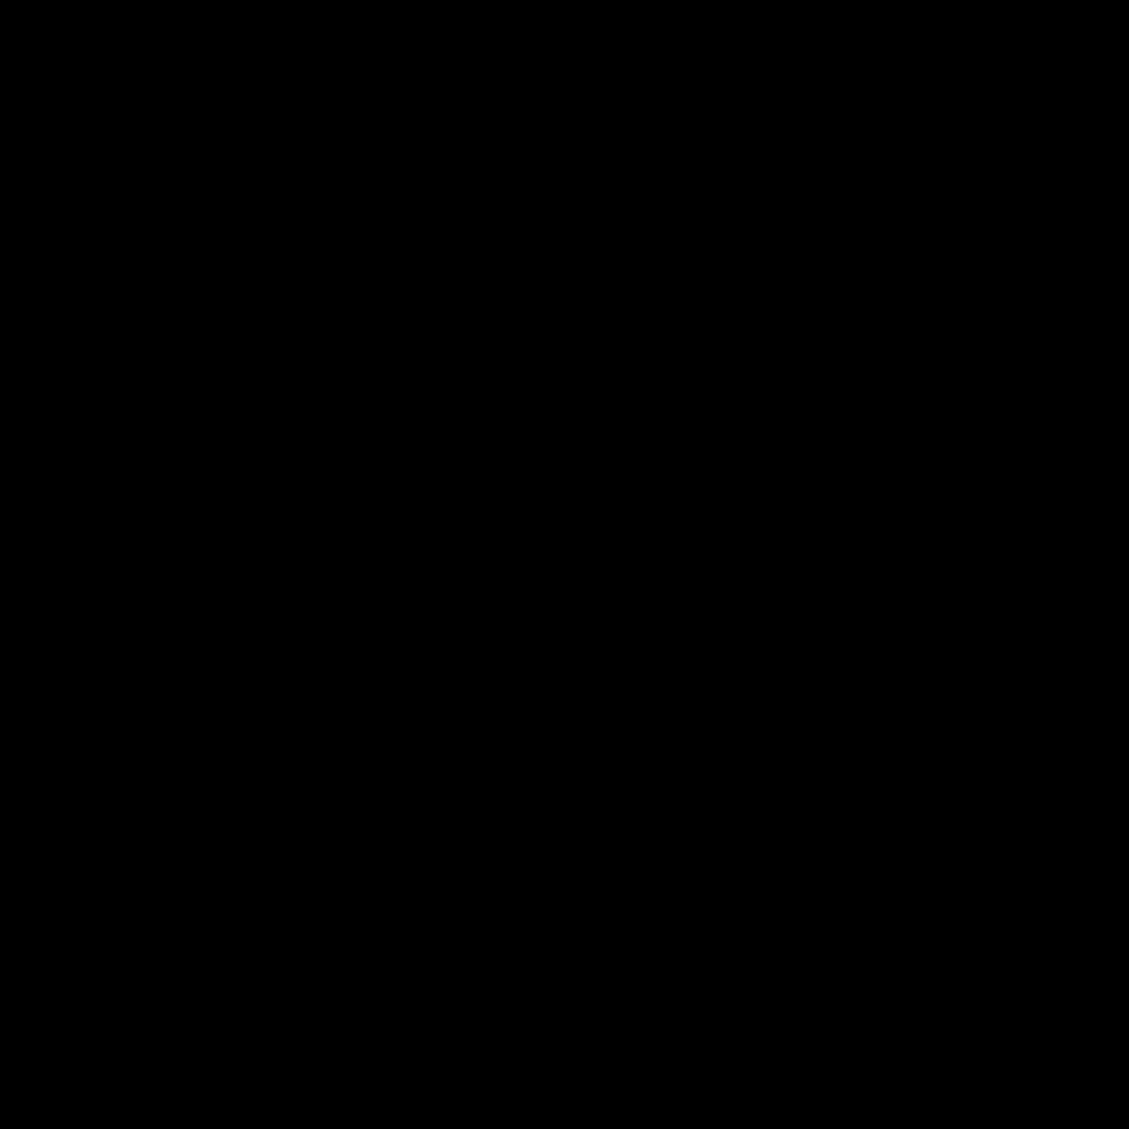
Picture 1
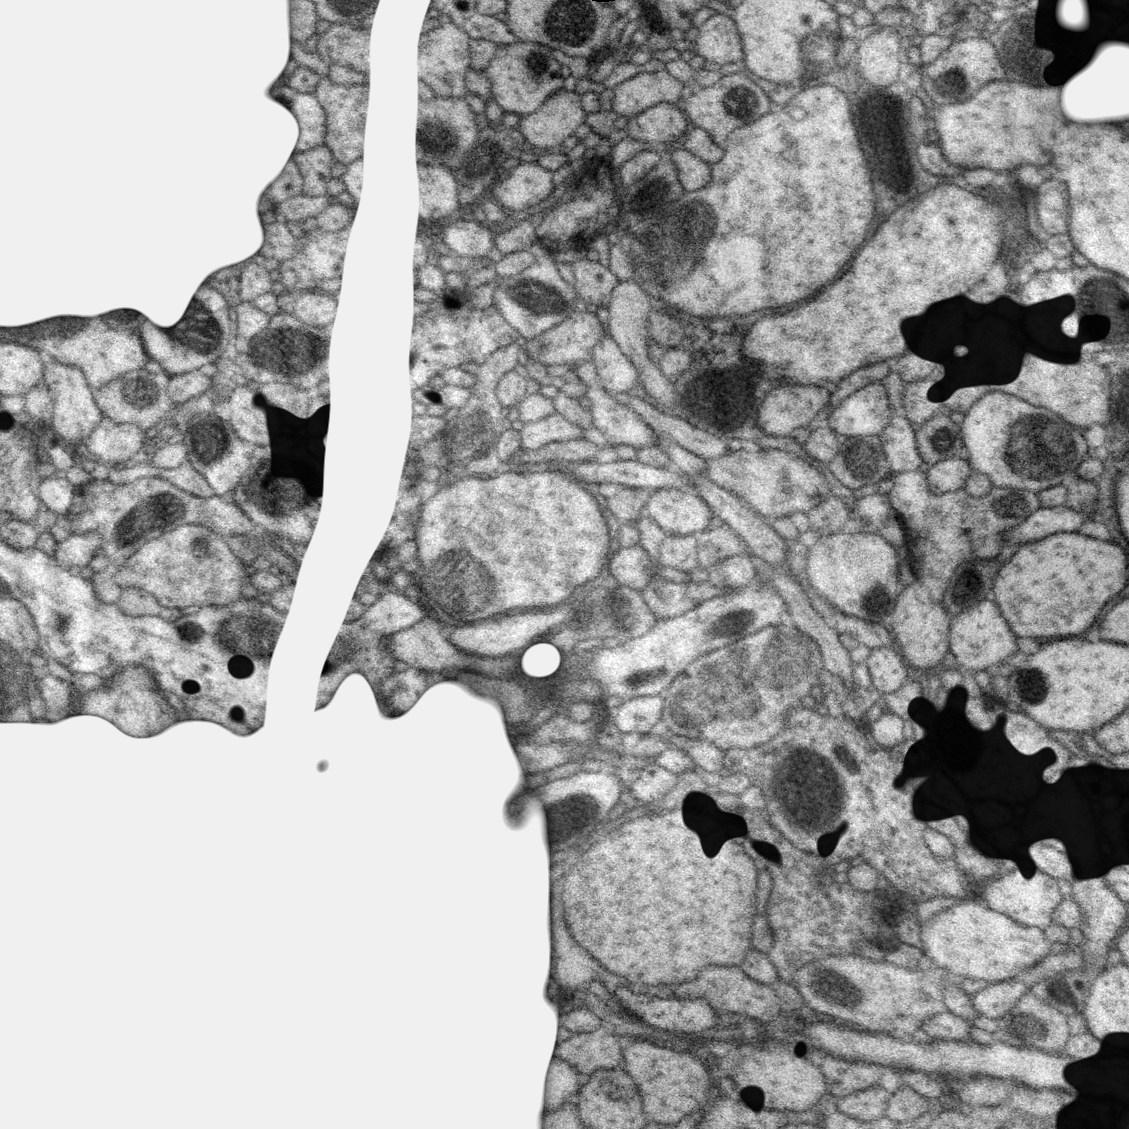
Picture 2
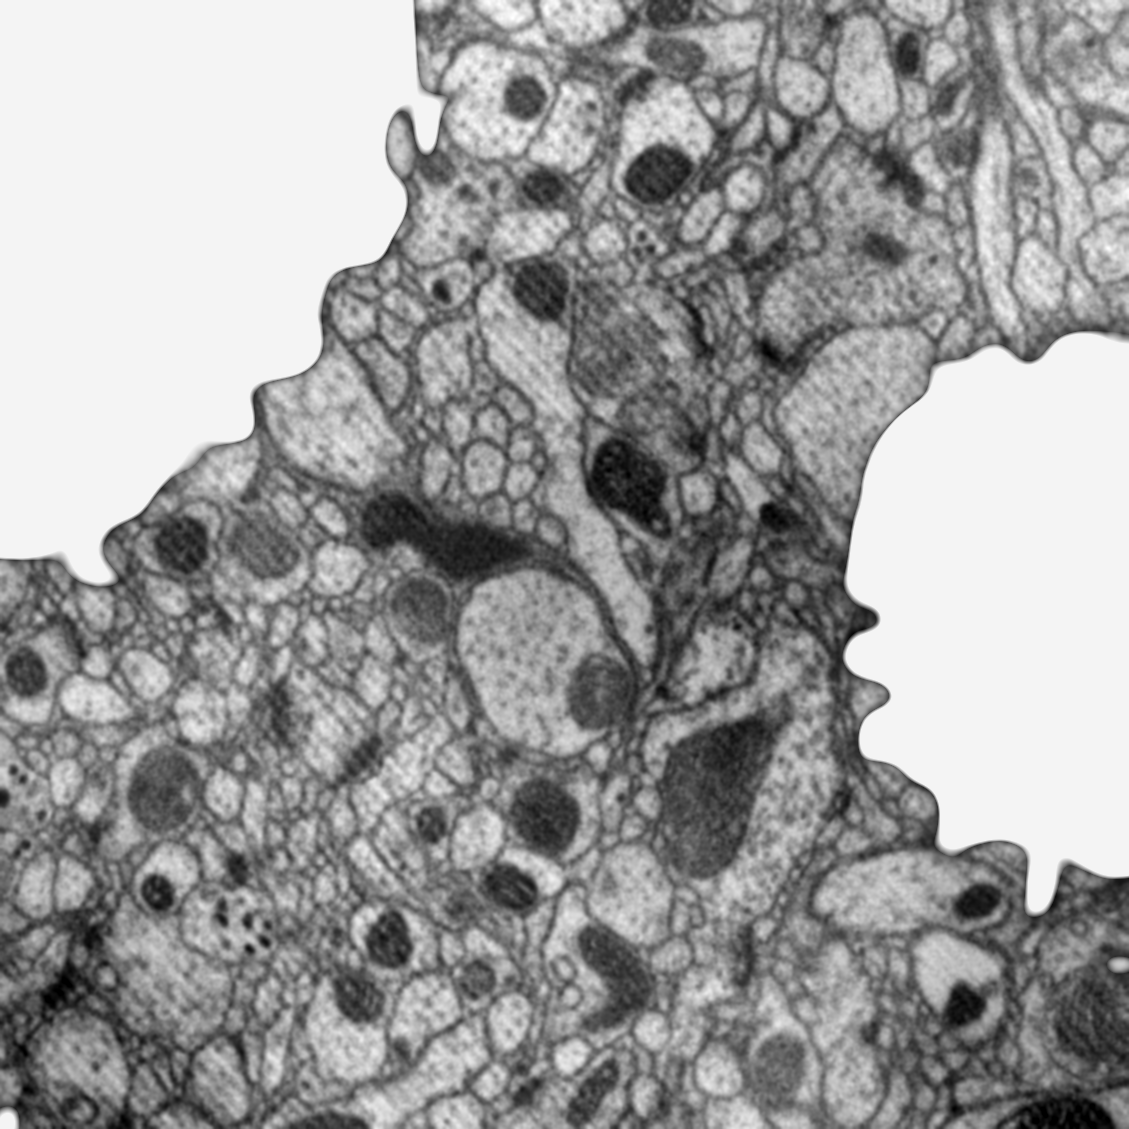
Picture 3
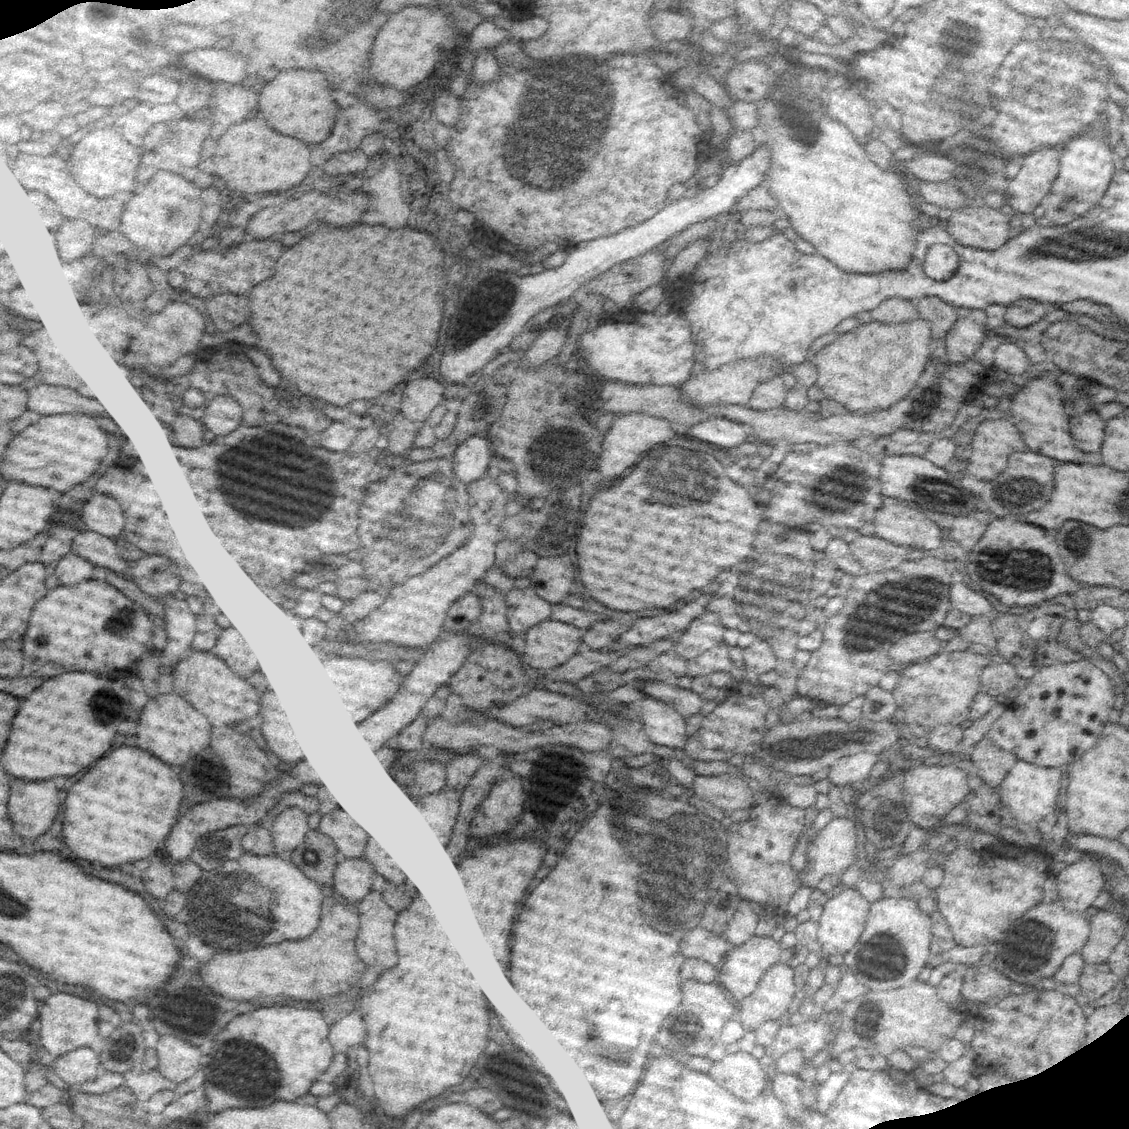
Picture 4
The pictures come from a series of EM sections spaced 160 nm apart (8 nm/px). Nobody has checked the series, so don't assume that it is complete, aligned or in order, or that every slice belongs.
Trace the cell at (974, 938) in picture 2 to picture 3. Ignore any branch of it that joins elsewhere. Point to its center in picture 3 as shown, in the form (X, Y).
(866, 88)

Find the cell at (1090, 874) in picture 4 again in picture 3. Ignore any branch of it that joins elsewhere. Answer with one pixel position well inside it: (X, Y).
(74, 881)

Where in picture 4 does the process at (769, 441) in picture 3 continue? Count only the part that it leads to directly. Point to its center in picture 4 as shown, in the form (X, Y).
(420, 395)

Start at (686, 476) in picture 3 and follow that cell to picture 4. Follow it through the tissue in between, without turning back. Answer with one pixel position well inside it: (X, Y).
(473, 455)

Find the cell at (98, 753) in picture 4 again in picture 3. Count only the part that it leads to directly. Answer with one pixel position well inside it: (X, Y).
(580, 7)

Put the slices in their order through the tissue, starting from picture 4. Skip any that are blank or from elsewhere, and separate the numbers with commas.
4, 2, 3

